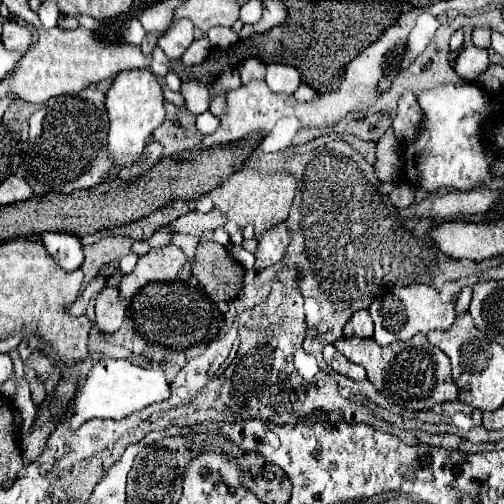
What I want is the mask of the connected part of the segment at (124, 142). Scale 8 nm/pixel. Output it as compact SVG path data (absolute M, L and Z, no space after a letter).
M149 69L123 71L115 77L113 85L109 87L109 91L105 95L105 109L107 109L107 117L109 117L105 149L113 163L113 173L117 173L121 167L129 167L139 161L153 131L165 119L161 85Z

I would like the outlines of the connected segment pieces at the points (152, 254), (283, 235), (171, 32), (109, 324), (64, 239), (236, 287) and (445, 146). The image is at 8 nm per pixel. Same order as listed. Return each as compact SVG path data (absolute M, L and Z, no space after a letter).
M175 245L155 247L147 255L141 255L135 269L129 275L123 275L121 285L119 285L121 297L125 299L127 307L131 303L131 297L147 283L151 283L151 281L175 281L177 273L185 261L187 261L187 257Z
M285 221L275 223L271 229L263 231L261 237L257 239L257 251L255 251L255 269L275 265L283 259L285 249L291 241L291 233L285 225Z
M189 19L177 21L159 37L159 45L169 59L179 59L191 43L193 43L193 23Z
M105 287L95 301L97 327L103 333L115 333L125 319L125 303L119 297L117 287Z
M43 233L41 241L45 243L47 251L57 259L59 267L65 271L75 271L83 265L83 247L79 243L79 237L73 233Z
M201 241L197 245L191 271L215 303L227 303L235 299L243 287L243 265L215 241Z
M469 83L469 85L441 85L437 89L429 89L423 91L417 97L421 109L423 109L423 127L421 133L409 141L405 145L405 175L411 183L421 185L425 191L435 191L437 187L453 187L453 189L473 189L475 185L485 183L487 179L493 177L493 173L489 171L489 165L495 161L495 153L483 147L483 125L487 123L487 119L493 115L493 111L499 109L501 103L489 103L489 97L483 89L479 89L477 85Z

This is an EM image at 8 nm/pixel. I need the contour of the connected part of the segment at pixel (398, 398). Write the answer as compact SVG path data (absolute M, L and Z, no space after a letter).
M417 333L407 341L393 341L385 347L365 337L341 337L335 341L335 347L349 361L363 365L367 379L389 399L389 403L399 405L405 411L431 409L439 403L457 399L449 357L439 347L431 345L423 333Z

